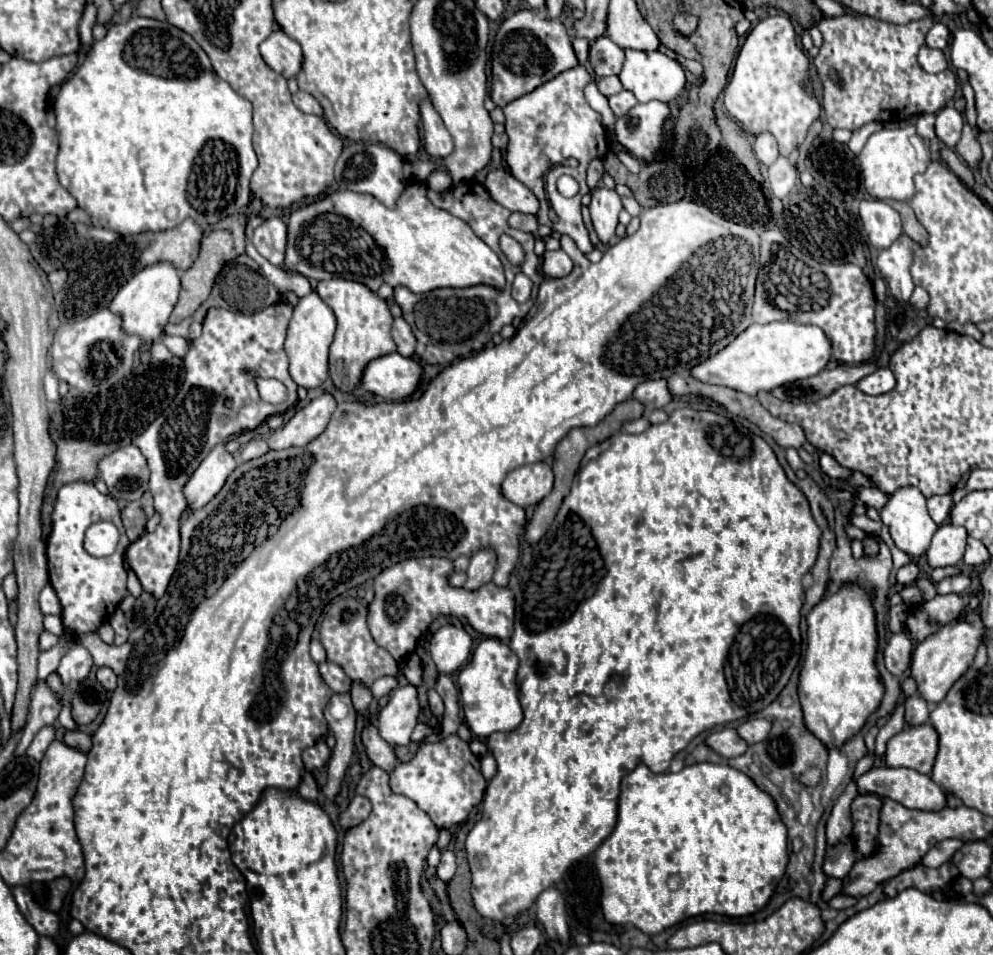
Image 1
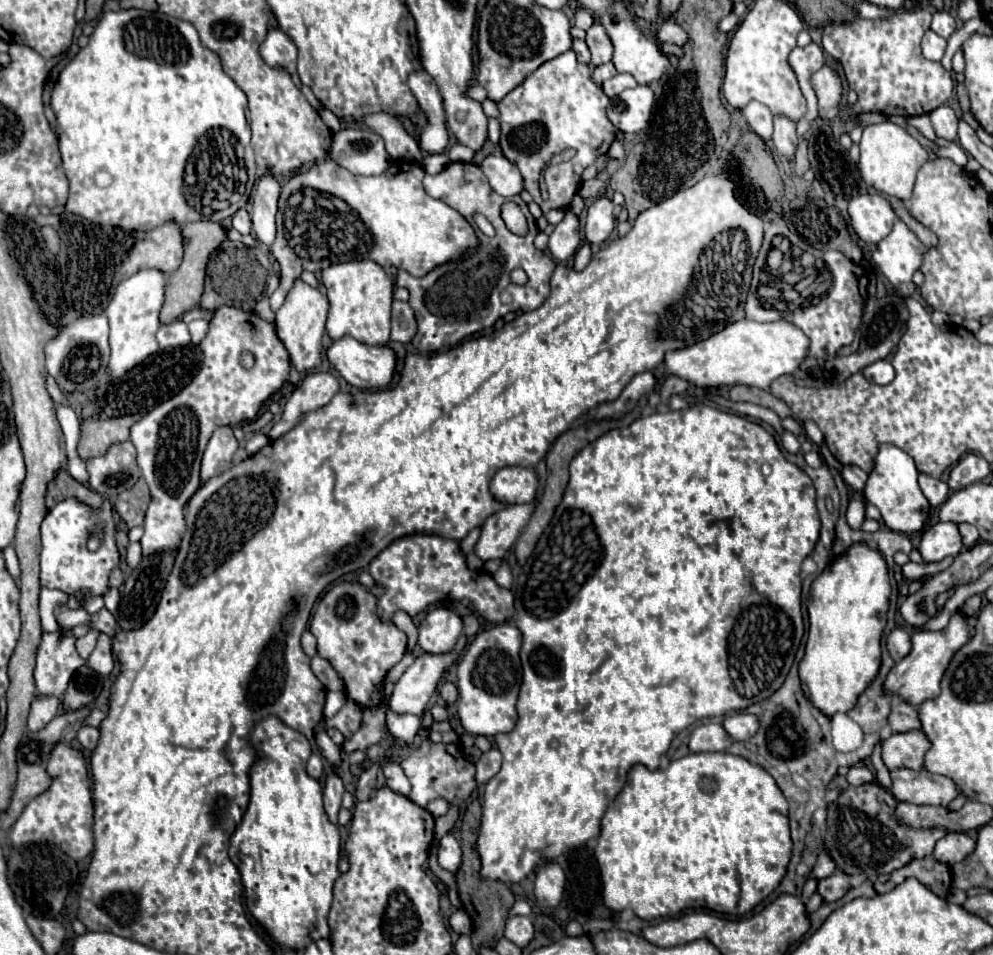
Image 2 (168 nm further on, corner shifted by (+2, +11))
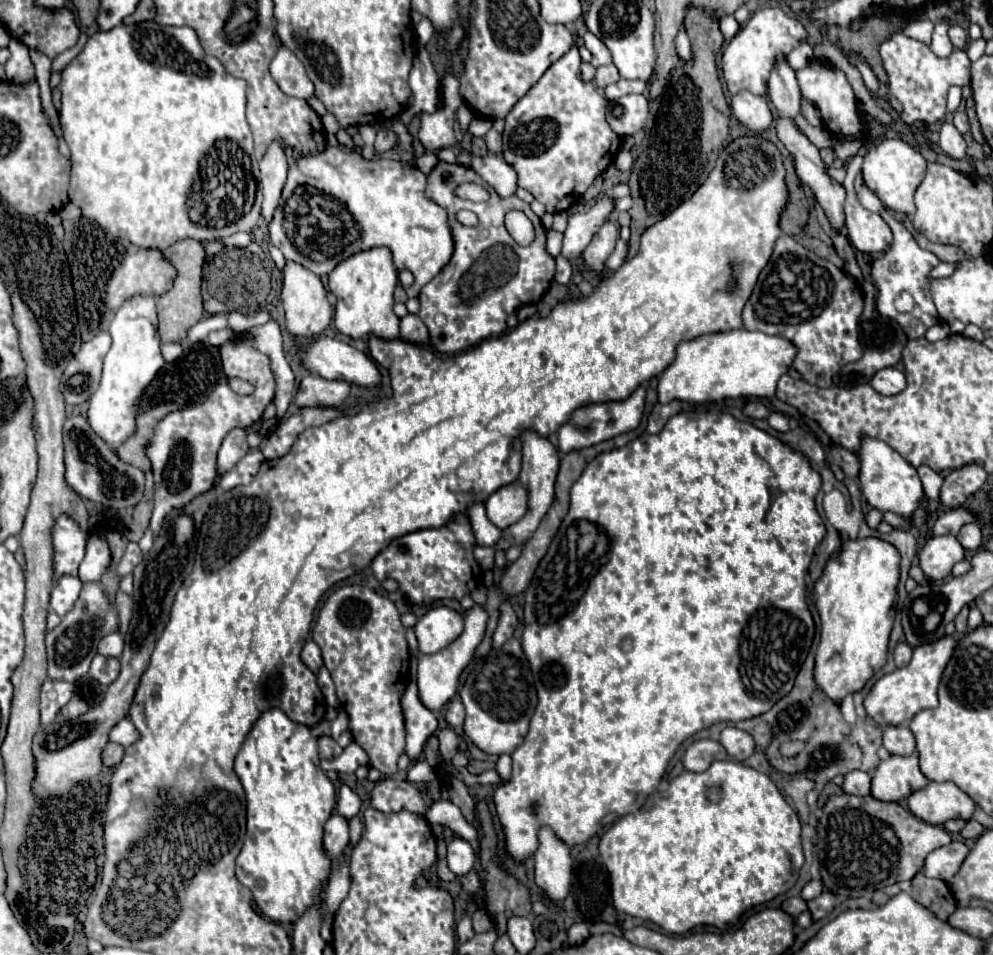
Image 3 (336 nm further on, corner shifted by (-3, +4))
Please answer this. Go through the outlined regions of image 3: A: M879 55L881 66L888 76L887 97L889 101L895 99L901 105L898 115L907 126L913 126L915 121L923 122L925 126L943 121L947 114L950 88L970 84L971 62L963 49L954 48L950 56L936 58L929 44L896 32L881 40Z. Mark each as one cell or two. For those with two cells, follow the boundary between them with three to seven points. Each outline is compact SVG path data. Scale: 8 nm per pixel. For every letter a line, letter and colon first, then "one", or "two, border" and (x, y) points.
A: one

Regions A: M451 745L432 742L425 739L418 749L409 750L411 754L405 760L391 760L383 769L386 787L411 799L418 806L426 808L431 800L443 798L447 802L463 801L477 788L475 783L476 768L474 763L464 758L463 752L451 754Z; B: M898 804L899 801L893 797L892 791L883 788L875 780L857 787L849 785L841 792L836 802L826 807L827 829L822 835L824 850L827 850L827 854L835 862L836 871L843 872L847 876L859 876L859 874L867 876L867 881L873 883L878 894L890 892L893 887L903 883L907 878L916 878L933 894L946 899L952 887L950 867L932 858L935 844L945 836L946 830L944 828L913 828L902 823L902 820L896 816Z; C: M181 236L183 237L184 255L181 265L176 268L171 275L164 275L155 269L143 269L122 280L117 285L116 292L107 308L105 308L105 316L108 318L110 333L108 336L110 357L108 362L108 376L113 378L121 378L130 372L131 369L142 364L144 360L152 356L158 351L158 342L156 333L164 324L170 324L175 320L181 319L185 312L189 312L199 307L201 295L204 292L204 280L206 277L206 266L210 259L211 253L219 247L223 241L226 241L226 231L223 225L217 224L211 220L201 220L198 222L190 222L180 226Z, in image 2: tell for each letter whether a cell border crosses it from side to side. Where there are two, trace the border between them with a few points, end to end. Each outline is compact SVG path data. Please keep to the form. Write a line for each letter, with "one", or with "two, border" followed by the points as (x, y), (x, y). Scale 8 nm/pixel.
A: two, border (399, 760), (400, 768), (410, 783), (408, 796)
B: two, border (931, 856), (926, 855), (922, 858), (912, 859), (889, 873), (881, 874), (873, 883)
C: two, border (167, 276), (164, 285), (163, 303), (158, 316), (158, 320), (162, 324)

